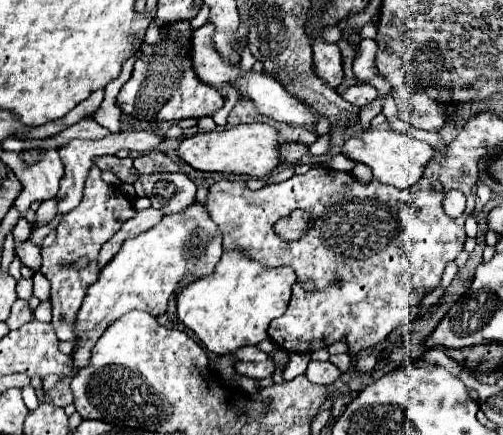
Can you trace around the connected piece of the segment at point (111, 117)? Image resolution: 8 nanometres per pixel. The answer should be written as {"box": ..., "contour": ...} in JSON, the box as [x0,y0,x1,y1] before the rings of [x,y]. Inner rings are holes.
{"box":[94,53,137,133],"contour":[[[134,53],[124,64],[119,77],[109,83],[104,89],[104,99],[99,109],[94,114],[94,120],[101,126],[106,127],[111,133],[119,133],[121,109],[116,105],[116,97],[121,87],[131,78],[137,53]]]}

